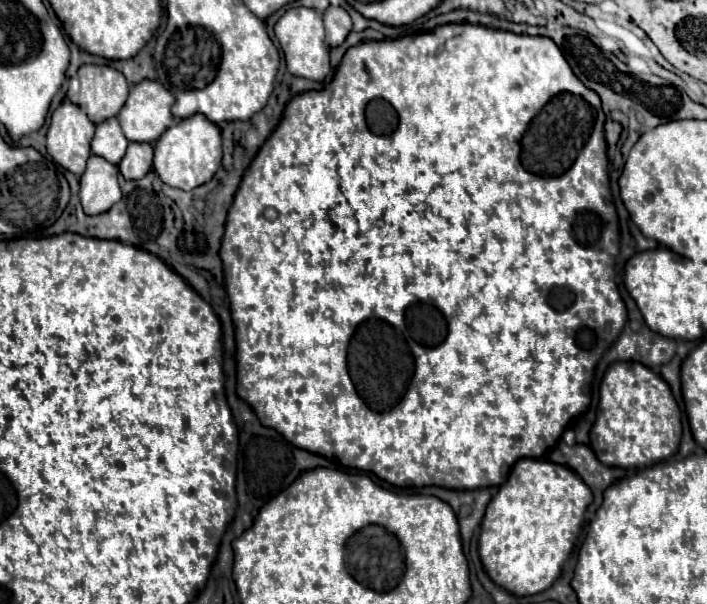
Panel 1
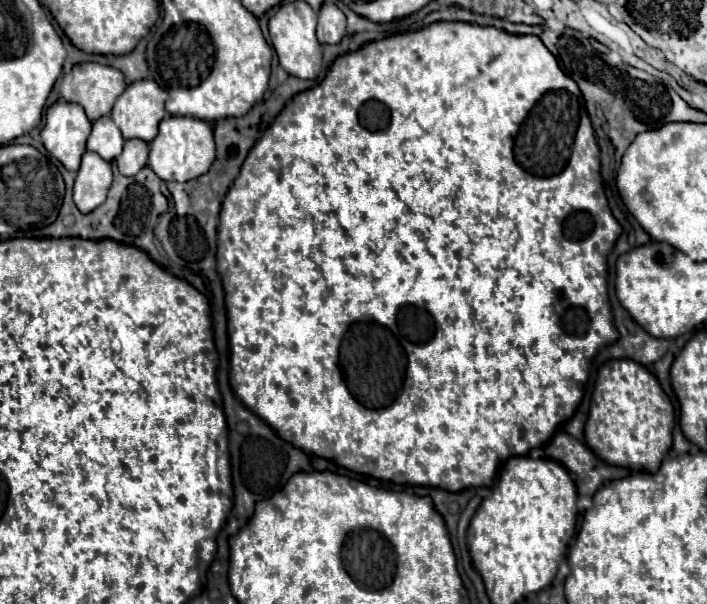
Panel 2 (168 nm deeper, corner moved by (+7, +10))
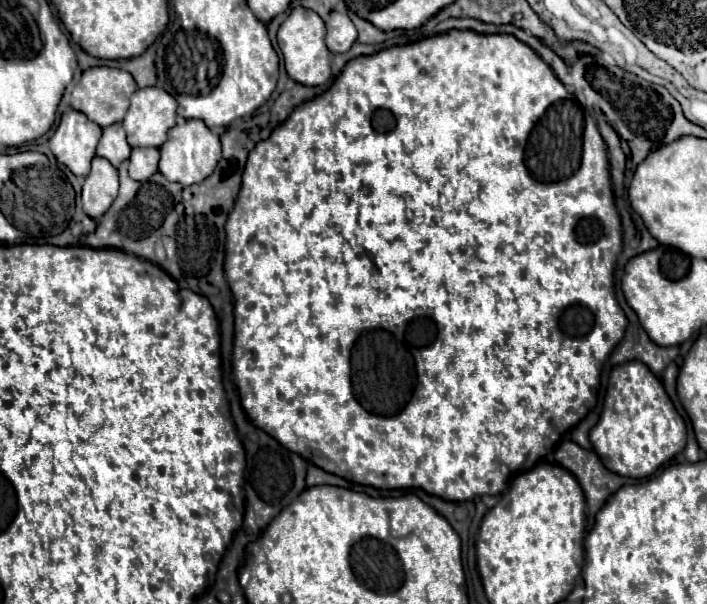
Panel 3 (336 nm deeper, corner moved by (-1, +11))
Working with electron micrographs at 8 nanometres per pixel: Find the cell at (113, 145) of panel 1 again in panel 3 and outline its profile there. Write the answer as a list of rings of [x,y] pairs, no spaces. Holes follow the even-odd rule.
[[[112,124],[106,126],[102,130],[102,138],[98,144],[96,154],[110,160],[116,168],[120,166],[120,162],[124,162],[130,156],[130,144],[126,142],[126,132],[122,128],[122,124]]]

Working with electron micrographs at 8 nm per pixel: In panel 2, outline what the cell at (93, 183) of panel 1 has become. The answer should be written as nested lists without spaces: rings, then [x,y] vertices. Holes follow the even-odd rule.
[[[86,151],[74,181],[74,203],[80,213],[90,213],[106,201],[112,185],[112,167],[100,155]]]

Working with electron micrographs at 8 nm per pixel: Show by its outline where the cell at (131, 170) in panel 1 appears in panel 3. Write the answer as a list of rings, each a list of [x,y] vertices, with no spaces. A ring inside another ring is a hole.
[[[134,148],[128,172],[134,180],[148,180],[158,170],[158,148]]]

